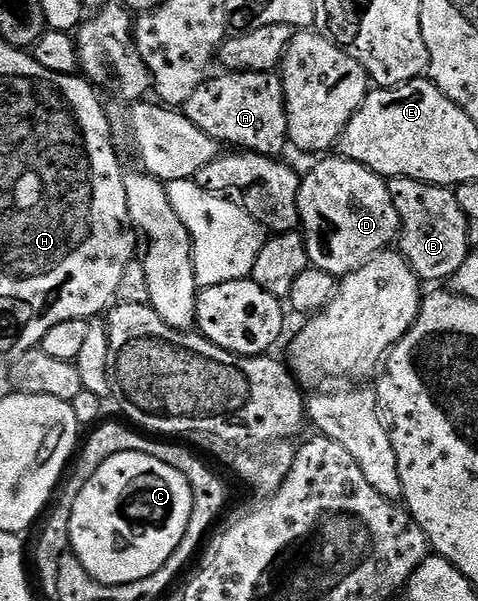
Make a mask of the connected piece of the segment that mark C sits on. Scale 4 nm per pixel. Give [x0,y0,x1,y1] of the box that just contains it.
[70,451,192,585]

